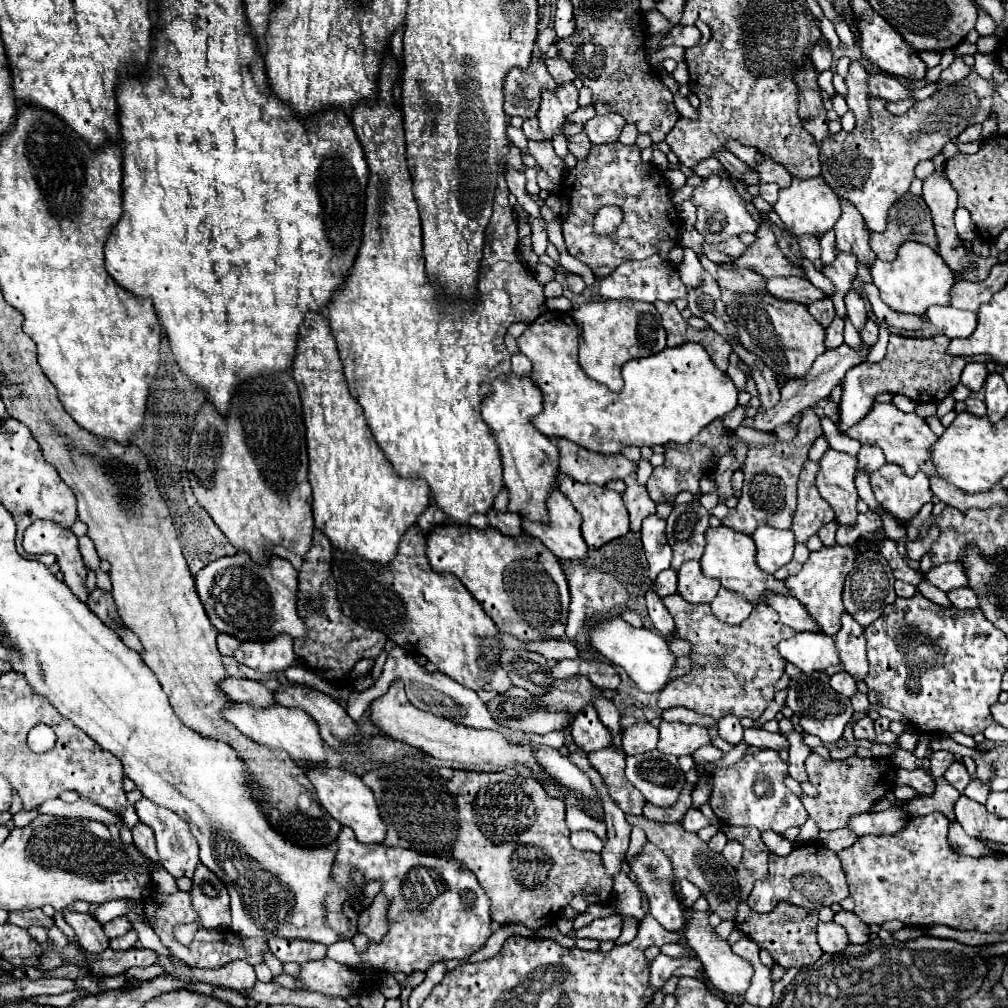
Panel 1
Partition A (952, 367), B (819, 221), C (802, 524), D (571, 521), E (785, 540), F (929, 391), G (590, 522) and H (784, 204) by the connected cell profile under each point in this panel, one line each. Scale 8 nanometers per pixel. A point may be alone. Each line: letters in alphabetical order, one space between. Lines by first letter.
A F
B H
C
D
E
G

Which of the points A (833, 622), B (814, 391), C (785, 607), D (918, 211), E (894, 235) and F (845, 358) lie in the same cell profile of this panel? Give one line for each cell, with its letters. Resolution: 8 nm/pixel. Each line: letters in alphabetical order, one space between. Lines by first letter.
A
B F
C
D E

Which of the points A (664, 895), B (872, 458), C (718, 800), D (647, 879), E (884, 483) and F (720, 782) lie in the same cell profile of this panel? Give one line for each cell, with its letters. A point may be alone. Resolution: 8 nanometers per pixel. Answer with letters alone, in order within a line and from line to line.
A D
B
C F
E

